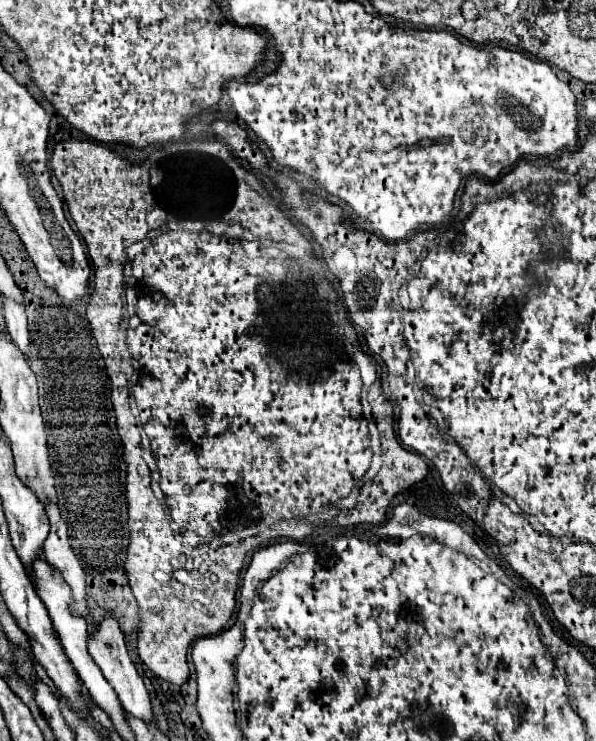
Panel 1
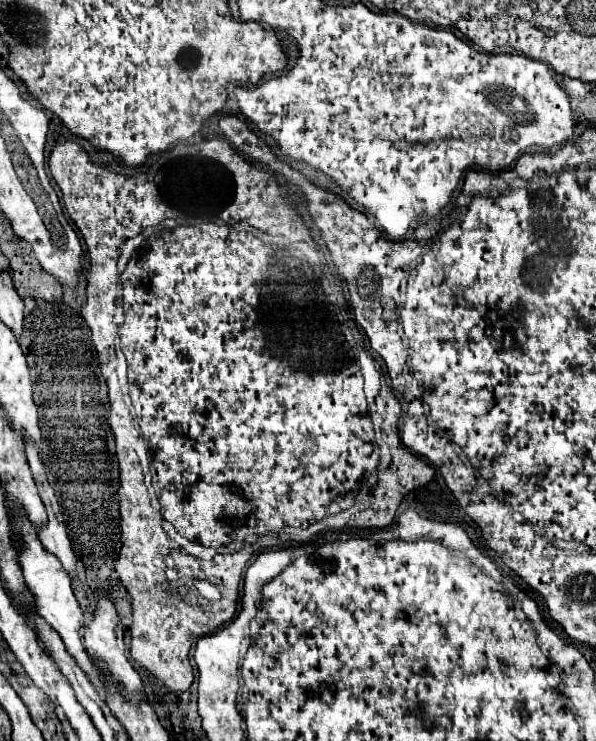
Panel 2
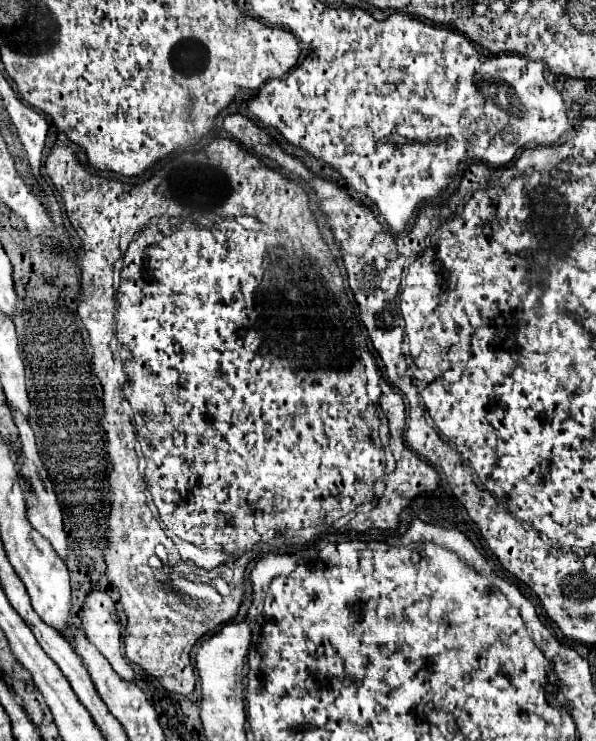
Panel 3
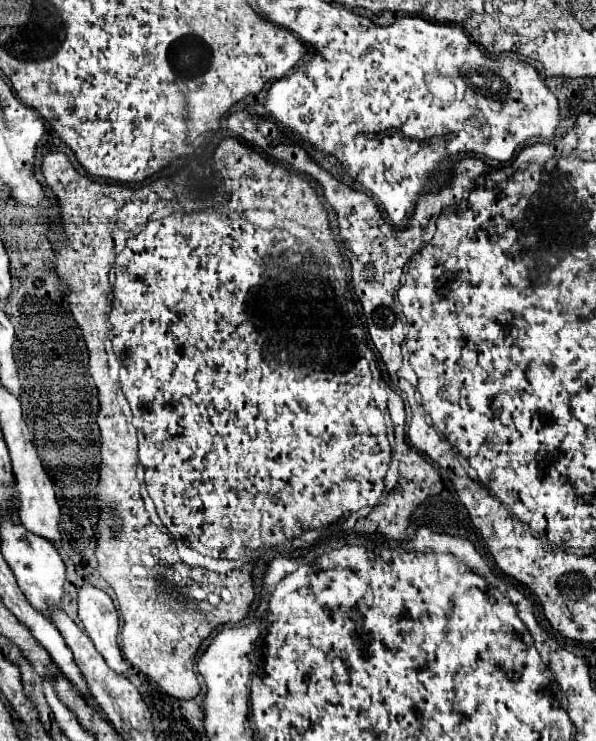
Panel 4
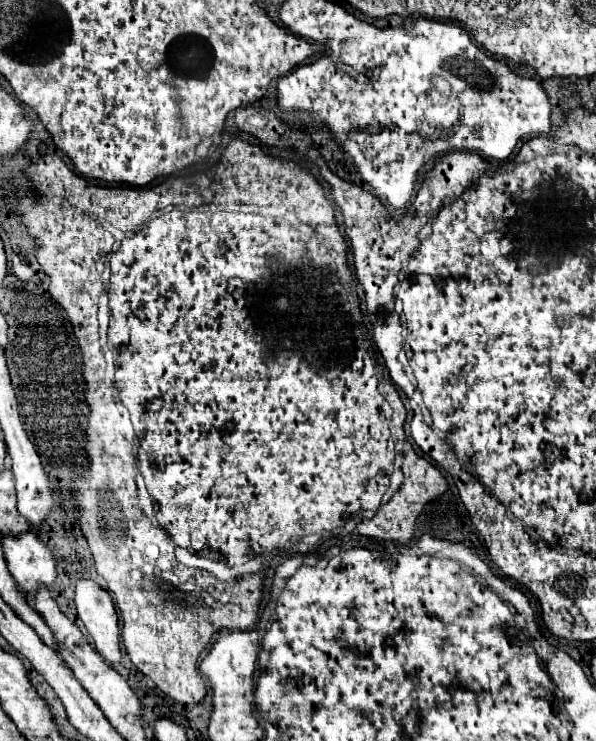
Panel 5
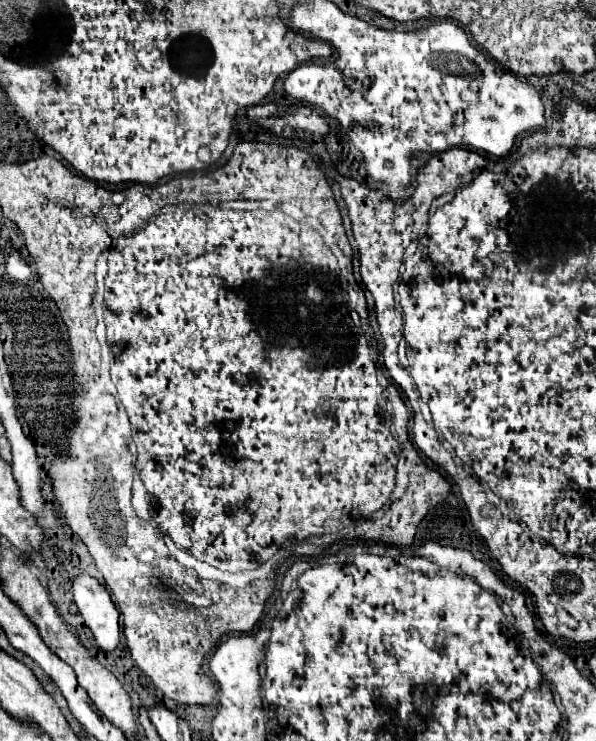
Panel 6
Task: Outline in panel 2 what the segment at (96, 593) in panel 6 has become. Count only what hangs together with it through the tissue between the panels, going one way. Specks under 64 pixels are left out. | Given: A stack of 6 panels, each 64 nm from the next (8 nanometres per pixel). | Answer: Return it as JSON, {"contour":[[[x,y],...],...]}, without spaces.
{"contour":[[[100,598],[96,602],[96,610],[94,610],[94,618],[86,624],[86,632],[84,632],[84,646],[86,652],[96,658],[96,660],[104,660],[112,672],[112,676],[116,676],[116,680],[120,680],[124,684],[124,690],[128,692],[128,696],[132,696],[132,700],[140,700],[144,698],[142,692],[142,680],[138,676],[138,672],[132,668],[132,664],[126,658],[126,648],[124,648],[124,628],[122,622],[116,614],[114,604],[108,598]]]}

